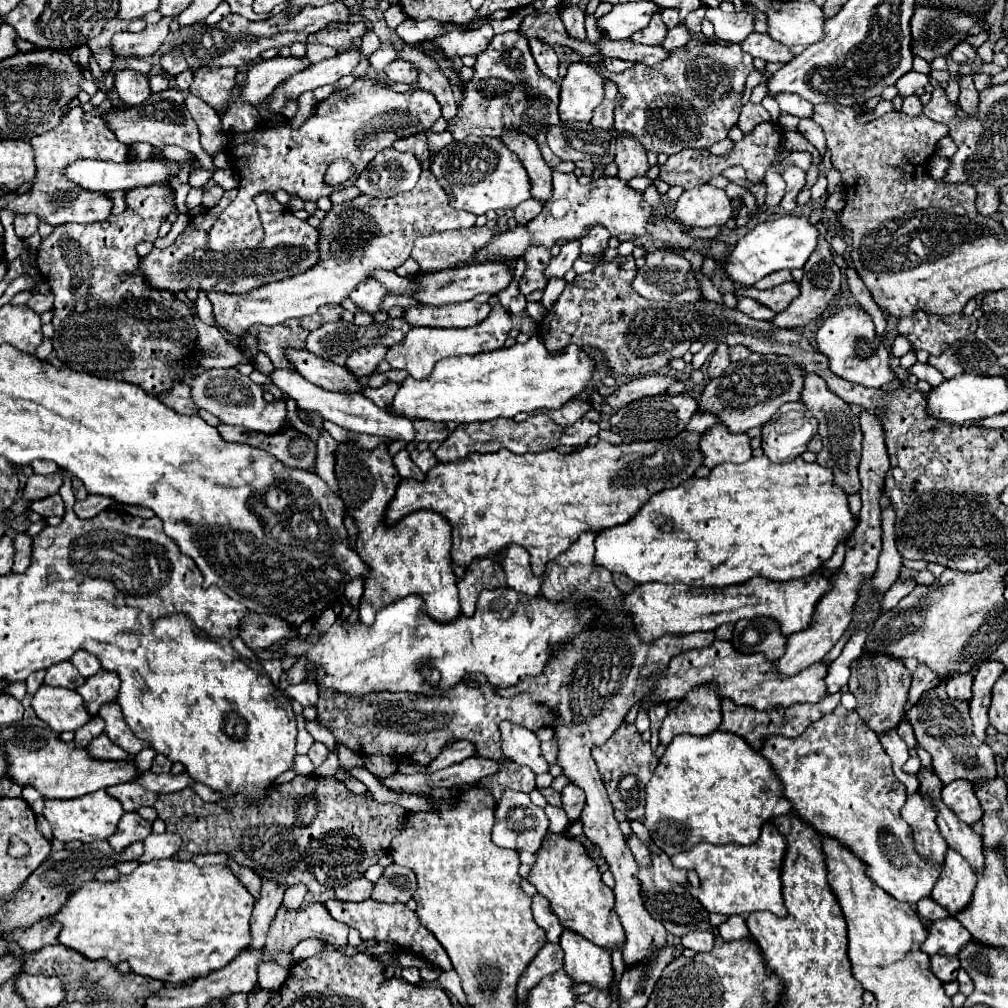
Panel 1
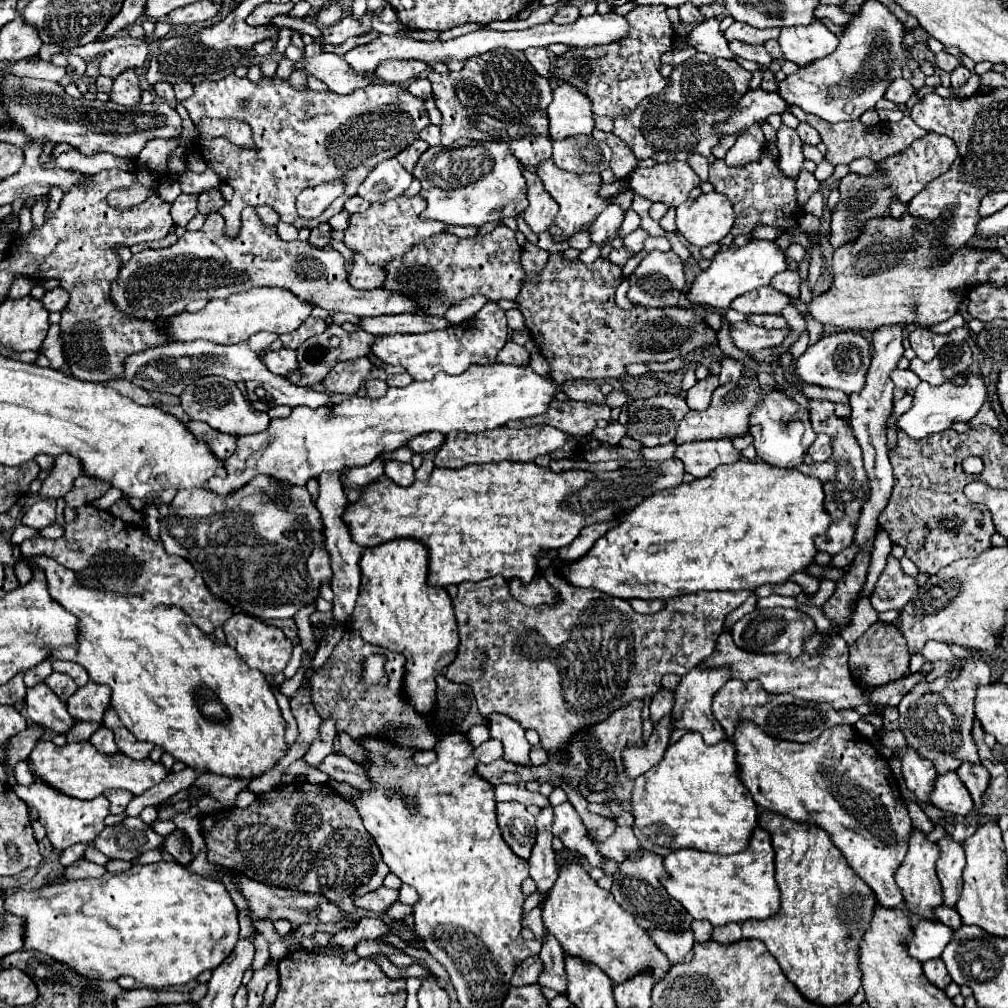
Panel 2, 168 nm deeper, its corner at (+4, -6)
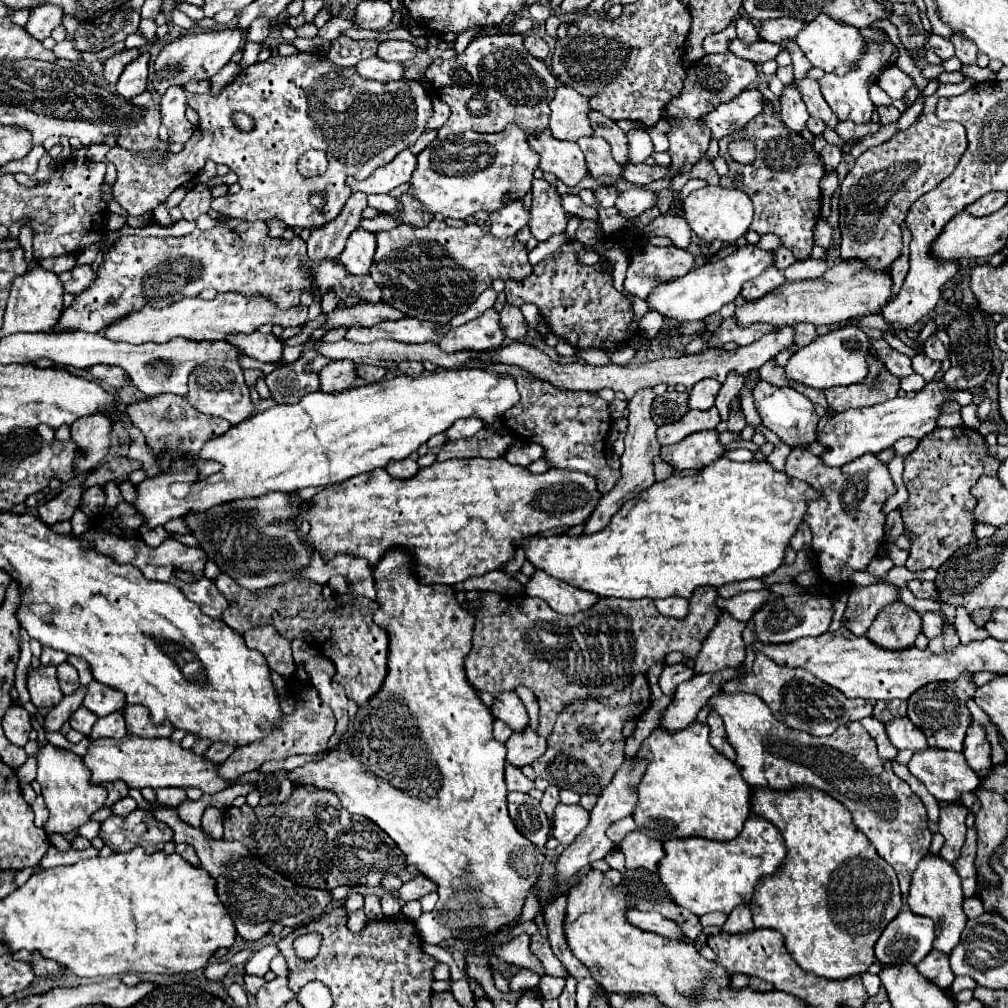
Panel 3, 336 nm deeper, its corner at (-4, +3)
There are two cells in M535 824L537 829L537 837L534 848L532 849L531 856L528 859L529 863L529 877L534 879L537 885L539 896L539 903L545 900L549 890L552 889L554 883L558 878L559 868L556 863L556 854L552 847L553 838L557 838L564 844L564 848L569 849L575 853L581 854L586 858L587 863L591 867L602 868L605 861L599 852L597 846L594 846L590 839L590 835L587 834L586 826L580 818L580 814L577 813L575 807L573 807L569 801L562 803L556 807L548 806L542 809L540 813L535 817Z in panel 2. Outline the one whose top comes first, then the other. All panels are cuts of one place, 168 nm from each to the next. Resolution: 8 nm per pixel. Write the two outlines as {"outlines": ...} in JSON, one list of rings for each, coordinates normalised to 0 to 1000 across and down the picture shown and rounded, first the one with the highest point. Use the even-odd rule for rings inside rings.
{"outlines":[[[[564,795],[549,801],[548,829],[560,837],[560,841],[576,847],[586,860],[597,861],[600,854],[592,839],[582,827],[581,819]]],[[[549,800],[538,803],[531,811],[533,830],[527,849],[524,852],[525,870],[530,872],[533,878],[535,896],[541,893],[545,883],[548,882],[554,871],[555,861],[552,856],[552,847],[548,840],[548,816]]]]}

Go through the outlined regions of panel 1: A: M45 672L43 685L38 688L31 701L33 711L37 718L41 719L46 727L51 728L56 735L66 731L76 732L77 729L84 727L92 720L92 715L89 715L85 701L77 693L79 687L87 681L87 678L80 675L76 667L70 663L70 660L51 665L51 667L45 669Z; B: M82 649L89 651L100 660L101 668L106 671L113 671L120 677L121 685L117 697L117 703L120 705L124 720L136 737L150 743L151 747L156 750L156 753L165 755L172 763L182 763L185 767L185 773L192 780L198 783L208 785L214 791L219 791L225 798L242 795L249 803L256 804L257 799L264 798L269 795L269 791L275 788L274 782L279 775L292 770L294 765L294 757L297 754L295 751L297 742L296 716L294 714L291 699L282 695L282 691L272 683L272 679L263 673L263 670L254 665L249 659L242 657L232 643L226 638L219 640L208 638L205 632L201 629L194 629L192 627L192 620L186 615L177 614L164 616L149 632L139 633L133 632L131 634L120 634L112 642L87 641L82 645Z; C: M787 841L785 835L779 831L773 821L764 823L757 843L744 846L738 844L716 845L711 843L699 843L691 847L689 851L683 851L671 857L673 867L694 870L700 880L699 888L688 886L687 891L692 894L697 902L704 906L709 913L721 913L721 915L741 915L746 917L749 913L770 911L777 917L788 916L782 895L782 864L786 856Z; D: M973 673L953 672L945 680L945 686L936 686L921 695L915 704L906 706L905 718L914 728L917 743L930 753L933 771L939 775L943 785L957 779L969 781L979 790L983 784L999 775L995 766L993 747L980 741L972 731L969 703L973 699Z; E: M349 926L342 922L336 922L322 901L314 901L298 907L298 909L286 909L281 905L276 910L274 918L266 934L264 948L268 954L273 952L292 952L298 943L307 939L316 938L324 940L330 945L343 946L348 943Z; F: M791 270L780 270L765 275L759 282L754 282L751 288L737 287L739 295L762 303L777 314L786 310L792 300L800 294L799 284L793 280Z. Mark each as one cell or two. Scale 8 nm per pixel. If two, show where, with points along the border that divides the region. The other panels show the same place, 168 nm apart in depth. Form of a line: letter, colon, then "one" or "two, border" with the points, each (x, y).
A: two, border (43, 684), (60, 686), (76, 690)
B: one
C: one
D: two, border (945, 686), (944, 690), (952, 698), (965, 701), (968, 704)
E: one
F: two, border (792, 280), (787, 280), (766, 289), (751, 288)

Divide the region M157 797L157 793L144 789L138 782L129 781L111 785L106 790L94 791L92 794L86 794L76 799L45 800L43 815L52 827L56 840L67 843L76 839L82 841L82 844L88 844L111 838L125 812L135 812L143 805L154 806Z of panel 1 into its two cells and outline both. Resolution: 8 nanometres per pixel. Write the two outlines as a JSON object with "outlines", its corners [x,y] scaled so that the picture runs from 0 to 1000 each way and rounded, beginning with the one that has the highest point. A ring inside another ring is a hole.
{"outlines":[[[[128,775],[105,782],[105,787],[119,795],[123,806],[134,806],[142,799],[153,800],[157,788],[143,783],[137,776]]],[[[104,784],[93,785],[91,788],[85,788],[82,791],[69,794],[58,794],[48,793],[45,794],[46,799],[44,801],[43,809],[47,813],[50,820],[52,820],[52,826],[56,833],[61,836],[66,836],[68,834],[81,834],[81,837],[91,836],[97,833],[106,833],[110,831],[110,828],[114,826],[119,813],[123,810],[123,802],[120,801],[117,793],[112,793]]]]}

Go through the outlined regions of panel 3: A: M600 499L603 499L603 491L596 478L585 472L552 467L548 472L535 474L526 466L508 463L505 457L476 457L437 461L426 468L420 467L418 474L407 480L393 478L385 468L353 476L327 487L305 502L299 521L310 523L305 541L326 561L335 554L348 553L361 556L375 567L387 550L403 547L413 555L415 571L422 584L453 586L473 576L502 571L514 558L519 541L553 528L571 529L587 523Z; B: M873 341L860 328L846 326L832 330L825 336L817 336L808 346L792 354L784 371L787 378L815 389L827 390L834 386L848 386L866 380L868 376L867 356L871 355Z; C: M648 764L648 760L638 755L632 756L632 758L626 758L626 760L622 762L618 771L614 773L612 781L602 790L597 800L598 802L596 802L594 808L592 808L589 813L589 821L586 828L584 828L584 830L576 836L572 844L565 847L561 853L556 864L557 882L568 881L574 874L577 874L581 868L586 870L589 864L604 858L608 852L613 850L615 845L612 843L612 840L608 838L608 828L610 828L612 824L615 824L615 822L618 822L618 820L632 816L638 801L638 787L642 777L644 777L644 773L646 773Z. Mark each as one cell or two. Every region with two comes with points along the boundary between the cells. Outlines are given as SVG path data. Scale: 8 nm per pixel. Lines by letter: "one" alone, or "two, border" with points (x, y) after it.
A: one
B: one
C: one

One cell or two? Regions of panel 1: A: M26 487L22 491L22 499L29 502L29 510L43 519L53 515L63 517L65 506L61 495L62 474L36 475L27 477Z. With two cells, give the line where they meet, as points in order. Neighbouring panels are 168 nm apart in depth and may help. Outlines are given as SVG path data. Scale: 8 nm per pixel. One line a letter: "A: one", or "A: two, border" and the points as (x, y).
A: two, border (58, 494), (50, 494), (29, 504)

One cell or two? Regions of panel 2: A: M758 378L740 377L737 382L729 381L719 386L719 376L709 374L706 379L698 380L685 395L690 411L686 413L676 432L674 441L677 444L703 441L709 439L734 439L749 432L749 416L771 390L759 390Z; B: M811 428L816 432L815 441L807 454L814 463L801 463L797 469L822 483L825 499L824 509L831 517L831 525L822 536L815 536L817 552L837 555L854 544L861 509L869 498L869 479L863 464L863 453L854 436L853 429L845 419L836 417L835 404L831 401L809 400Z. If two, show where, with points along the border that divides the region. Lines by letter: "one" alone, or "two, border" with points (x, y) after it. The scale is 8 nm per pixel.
A: two, border (719, 386), (713, 391), (709, 405), (706, 408), (703, 410), (690, 410)
B: two, border (817, 434), (824, 432), (832, 437), (832, 454), (822, 462), (814, 462)

